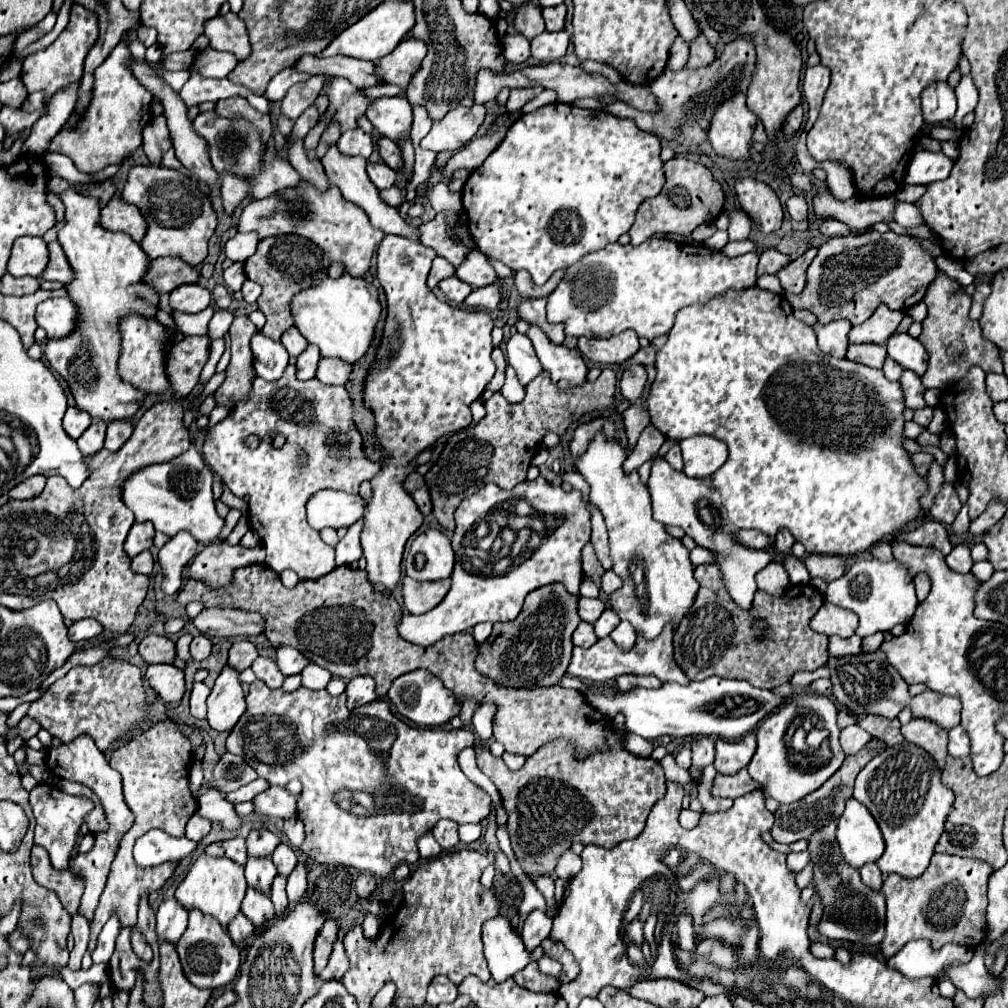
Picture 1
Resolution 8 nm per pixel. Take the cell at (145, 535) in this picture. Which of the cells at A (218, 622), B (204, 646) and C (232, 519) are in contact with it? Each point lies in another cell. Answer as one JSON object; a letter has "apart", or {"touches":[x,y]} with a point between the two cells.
{"A":"apart","B":"apart","C":"apart"}

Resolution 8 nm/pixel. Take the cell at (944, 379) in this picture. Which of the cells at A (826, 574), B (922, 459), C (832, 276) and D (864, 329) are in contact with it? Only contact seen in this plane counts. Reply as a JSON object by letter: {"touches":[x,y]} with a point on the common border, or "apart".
{"A":"apart","B":"apart","C":{"touches":[929,284]},"D":"apart"}

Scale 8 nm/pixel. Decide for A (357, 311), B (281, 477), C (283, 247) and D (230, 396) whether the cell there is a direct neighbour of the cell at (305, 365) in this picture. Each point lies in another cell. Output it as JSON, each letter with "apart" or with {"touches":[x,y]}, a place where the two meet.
{"A":{"touches":[317,349]},"B":{"touches":[299,378]},"C":"apart","D":"apart"}

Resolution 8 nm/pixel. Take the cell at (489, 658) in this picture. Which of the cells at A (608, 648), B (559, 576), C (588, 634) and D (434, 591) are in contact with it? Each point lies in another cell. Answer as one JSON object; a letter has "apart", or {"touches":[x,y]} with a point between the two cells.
{"A":{"touches":[570,659]},"B":{"touches":[530,592]},"C":{"touches":[573,632]},"D":"apart"}

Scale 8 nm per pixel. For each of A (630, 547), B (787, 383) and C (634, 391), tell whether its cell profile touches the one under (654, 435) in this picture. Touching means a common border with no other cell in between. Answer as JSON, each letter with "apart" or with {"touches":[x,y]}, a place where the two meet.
{"A":{"touches":[624,469]},"B":{"touches":[659,429]},"C":"apart"}

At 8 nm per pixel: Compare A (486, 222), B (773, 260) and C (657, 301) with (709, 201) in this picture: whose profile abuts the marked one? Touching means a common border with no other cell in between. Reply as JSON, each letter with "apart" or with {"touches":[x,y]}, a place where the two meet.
{"A":{"touches":[649,197]},"B":"apart","C":{"touches":[640,243]}}

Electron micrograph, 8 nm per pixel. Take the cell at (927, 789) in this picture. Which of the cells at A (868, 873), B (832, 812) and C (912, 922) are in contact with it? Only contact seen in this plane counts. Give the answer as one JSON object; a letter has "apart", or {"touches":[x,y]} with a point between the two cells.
{"A":{"touches":[880,869]},"B":{"touches":[863,768]},"C":{"touches":[912,877]}}

